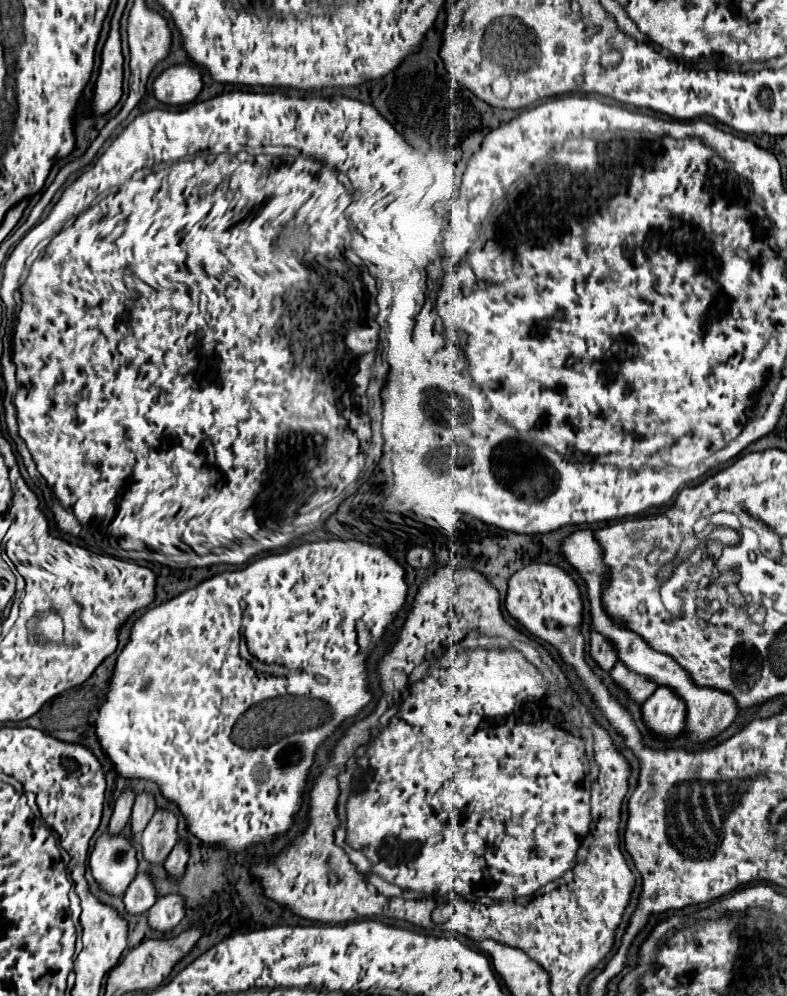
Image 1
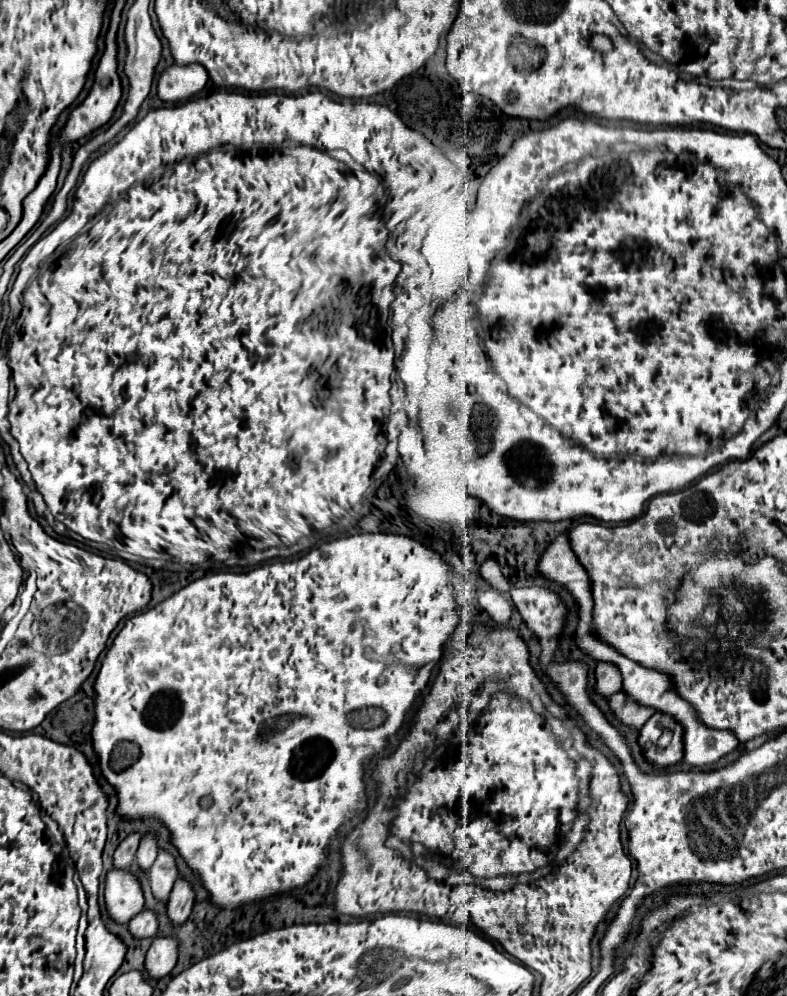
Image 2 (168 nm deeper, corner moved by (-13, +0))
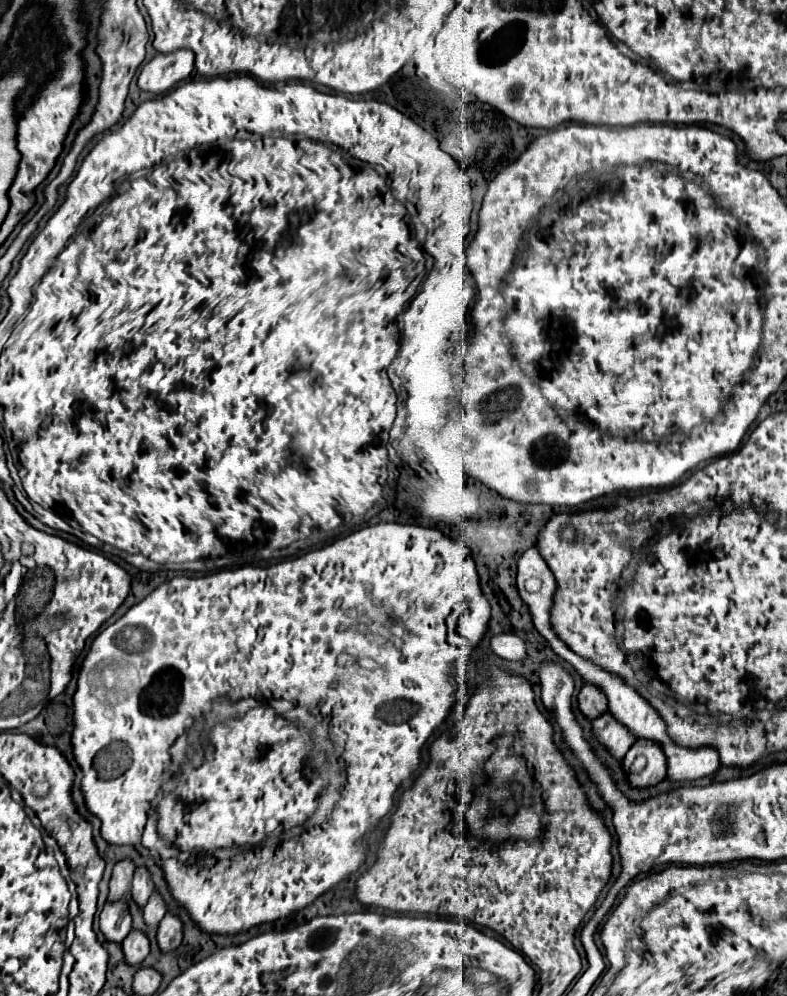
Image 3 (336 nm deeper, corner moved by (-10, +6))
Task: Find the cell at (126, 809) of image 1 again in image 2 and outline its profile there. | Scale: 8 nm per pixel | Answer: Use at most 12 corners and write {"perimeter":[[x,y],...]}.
{"perimeter":[[130,834],[114,852],[114,868],[130,868],[140,836]]}

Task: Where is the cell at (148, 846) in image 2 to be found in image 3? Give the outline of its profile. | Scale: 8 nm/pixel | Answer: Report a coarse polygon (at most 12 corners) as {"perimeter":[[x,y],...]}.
{"perimeter":[[135,868],[133,894],[139,906],[147,904],[153,892],[151,872]]}

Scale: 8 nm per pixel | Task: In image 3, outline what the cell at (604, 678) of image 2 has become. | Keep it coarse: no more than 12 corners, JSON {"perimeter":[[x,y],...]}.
{"perimeter":[[585,684],[577,696],[585,716],[605,712],[607,698],[599,686]]}

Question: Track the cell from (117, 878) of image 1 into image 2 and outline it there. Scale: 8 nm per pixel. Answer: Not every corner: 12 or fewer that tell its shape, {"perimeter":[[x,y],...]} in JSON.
{"perimeter":[[116,868],[106,876],[108,916],[128,924],[144,908],[138,880]]}

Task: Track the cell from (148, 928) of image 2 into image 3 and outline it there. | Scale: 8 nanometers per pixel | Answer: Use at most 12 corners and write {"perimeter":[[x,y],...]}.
{"perimeter":[[131,930],[123,942],[129,964],[141,964],[149,954],[143,930]]}

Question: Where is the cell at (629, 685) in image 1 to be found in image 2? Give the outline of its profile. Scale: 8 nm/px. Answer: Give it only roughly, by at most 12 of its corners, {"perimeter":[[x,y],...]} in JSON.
{"perimeter":[[624,692],[608,700],[610,712],[628,728],[640,730],[654,714]]}

